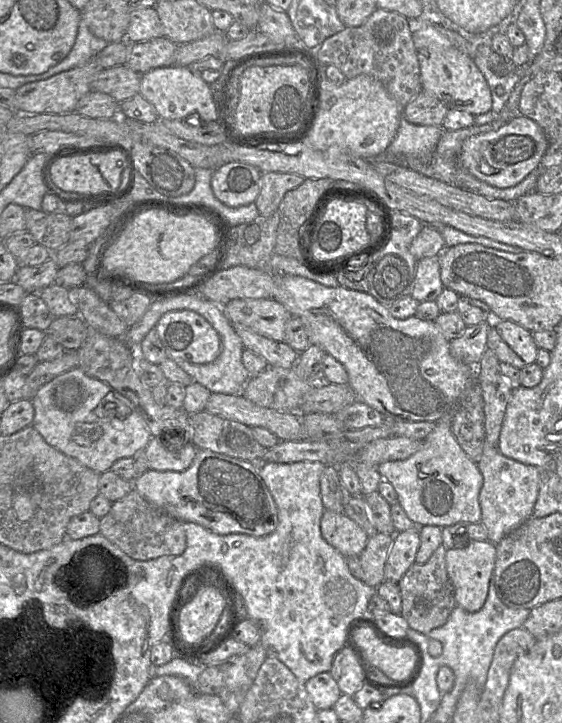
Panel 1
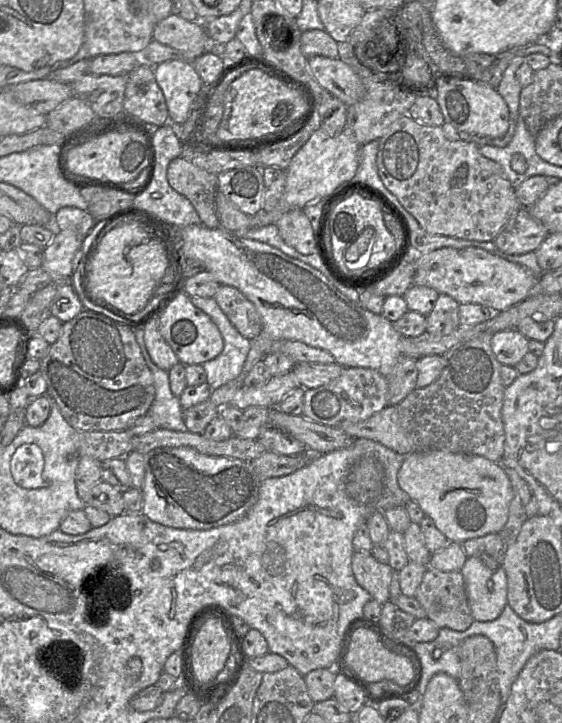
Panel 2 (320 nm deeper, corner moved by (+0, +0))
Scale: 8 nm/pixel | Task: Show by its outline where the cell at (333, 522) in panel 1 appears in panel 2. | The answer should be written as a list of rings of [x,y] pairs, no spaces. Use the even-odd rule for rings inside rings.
[[[354,552],[352,570],[357,583],[381,605],[389,601],[393,569],[376,560],[371,552]]]

